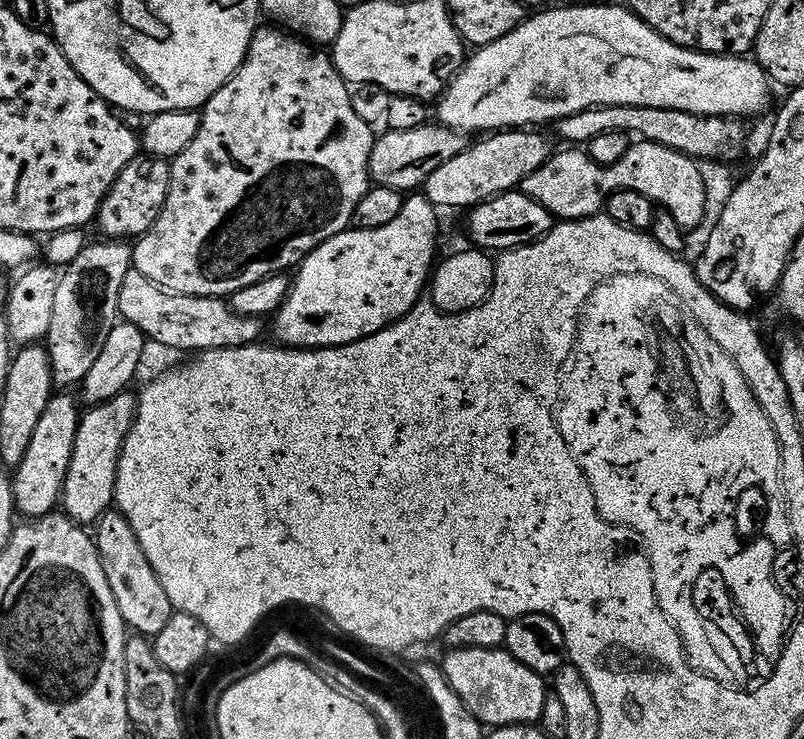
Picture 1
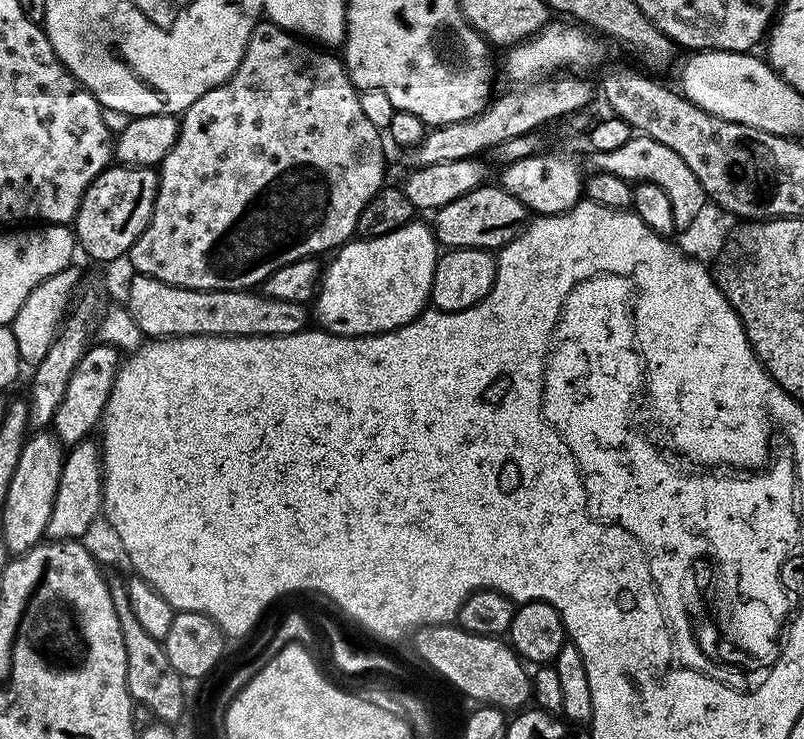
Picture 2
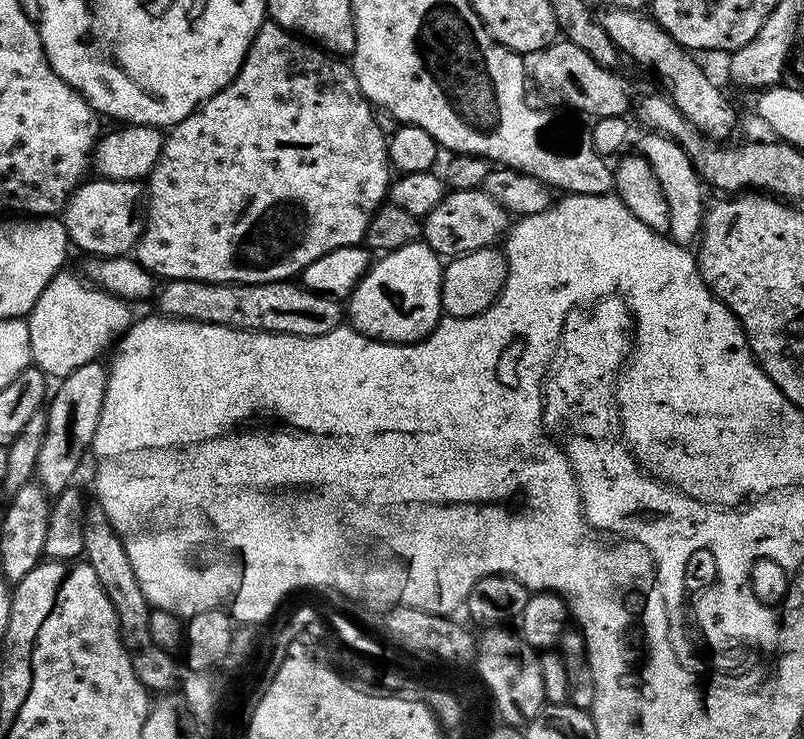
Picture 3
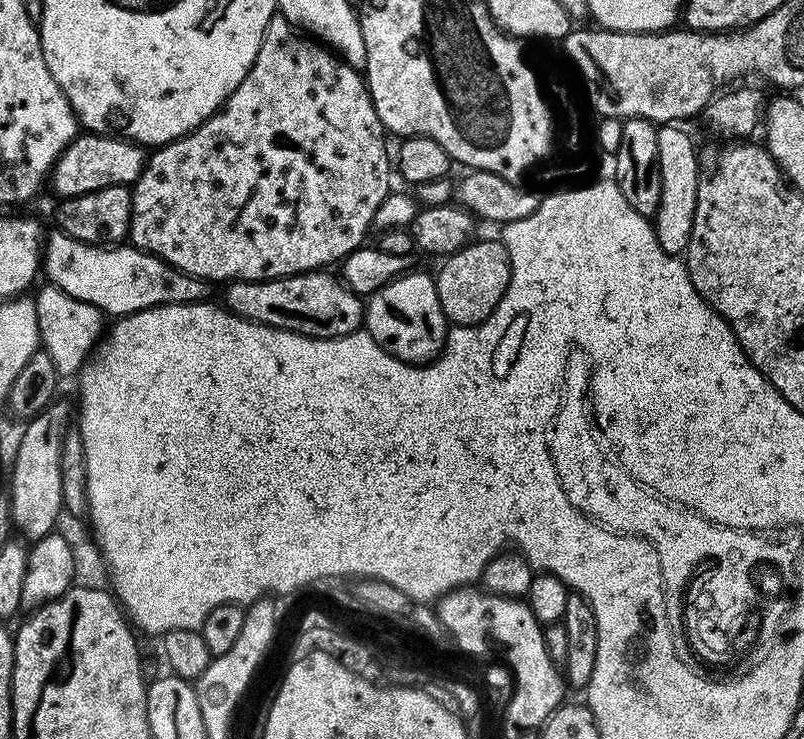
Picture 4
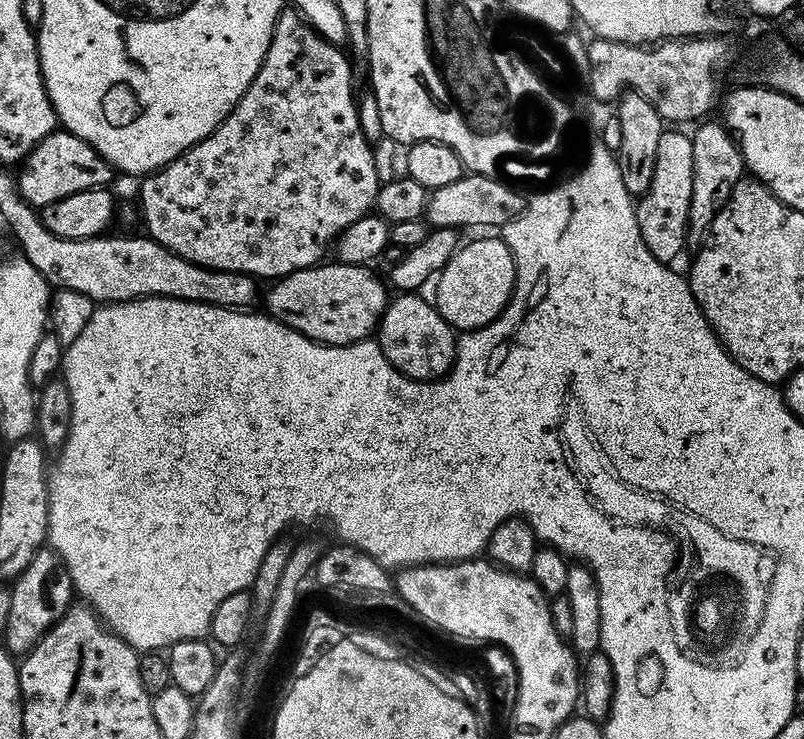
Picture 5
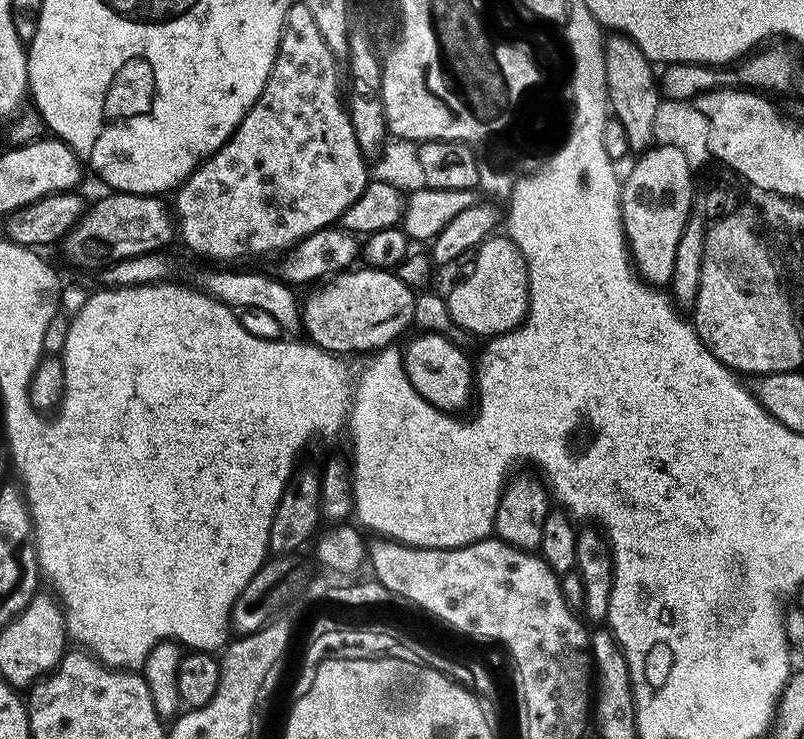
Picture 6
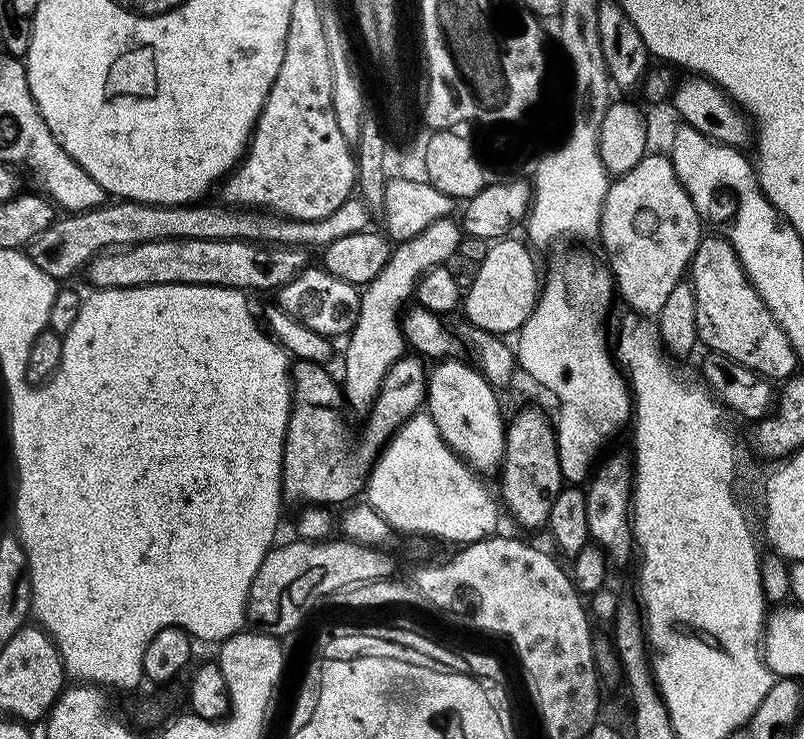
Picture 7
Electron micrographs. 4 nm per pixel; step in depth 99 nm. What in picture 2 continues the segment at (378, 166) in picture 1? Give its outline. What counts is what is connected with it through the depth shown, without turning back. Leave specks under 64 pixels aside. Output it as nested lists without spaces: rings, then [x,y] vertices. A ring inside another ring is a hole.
[[[557,74],[549,79],[541,80],[539,82],[533,82],[527,87],[525,87],[523,90],[516,90],[520,92],[516,93],[508,93],[506,96],[500,96],[497,95],[495,99],[491,101],[491,104],[484,109],[483,112],[481,112],[479,115],[477,115],[474,119],[470,120],[463,120],[460,123],[454,123],[454,124],[442,124],[436,127],[433,127],[431,130],[425,131],[424,138],[420,144],[417,144],[415,148],[411,149],[407,153],[409,165],[411,165],[412,168],[421,168],[422,166],[438,166],[438,162],[458,162],[459,160],[470,160],[476,157],[479,157],[481,153],[480,151],[485,148],[485,150],[491,150],[492,148],[498,146],[502,142],[506,142],[507,140],[513,140],[514,138],[518,138],[522,134],[526,134],[527,132],[534,132],[540,129],[543,129],[545,127],[544,123],[547,122],[547,120],[556,120],[559,121],[561,118],[567,118],[572,115],[574,112],[582,112],[585,111],[589,106],[588,103],[592,100],[592,88],[590,85],[587,84],[584,80],[579,80],[580,76],[576,74]]]

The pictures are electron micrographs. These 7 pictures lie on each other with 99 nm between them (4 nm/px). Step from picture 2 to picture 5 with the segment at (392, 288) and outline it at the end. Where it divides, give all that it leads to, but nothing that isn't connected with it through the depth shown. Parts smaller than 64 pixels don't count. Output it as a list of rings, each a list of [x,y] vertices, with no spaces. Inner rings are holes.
[[[400,294],[385,307],[378,325],[378,343],[382,354],[410,380],[438,380],[447,376],[456,361],[457,333],[442,318],[431,303],[423,300],[420,294]]]

